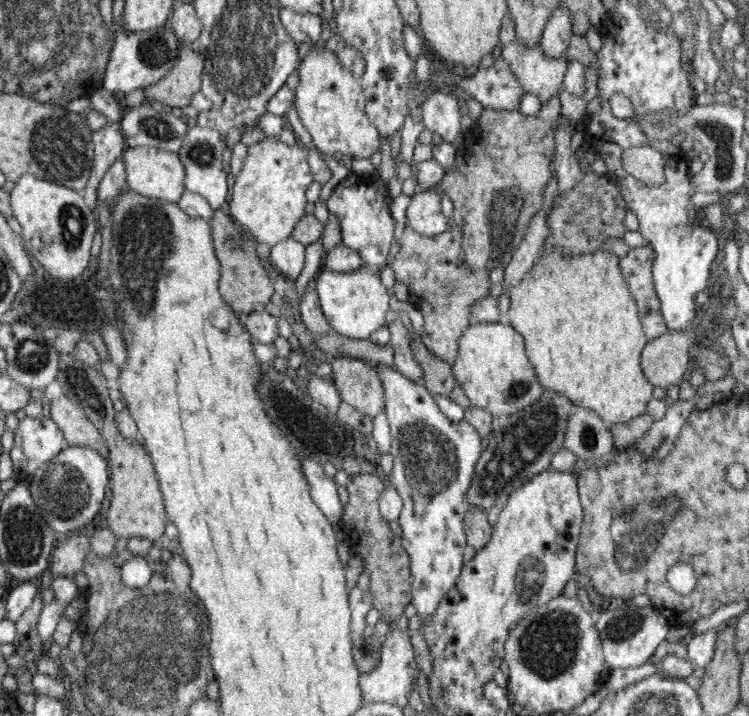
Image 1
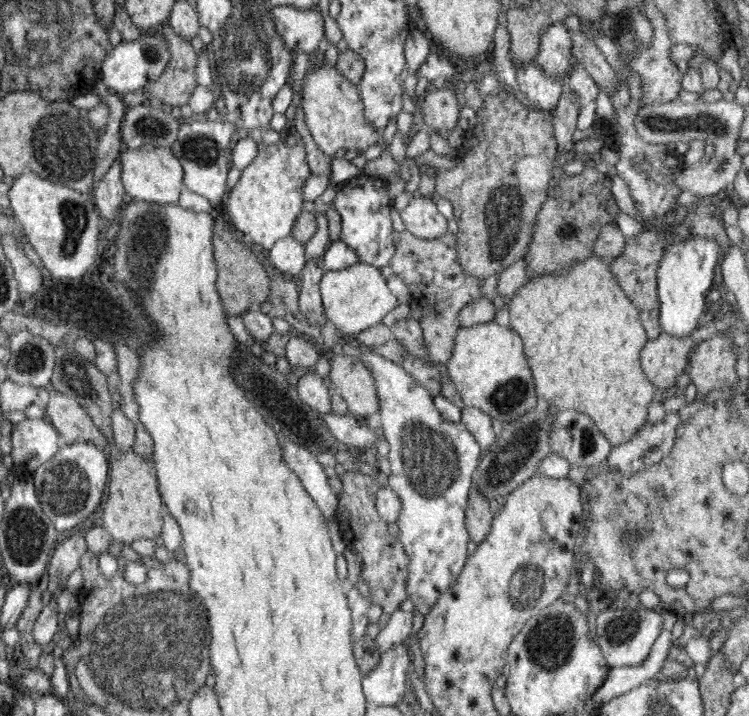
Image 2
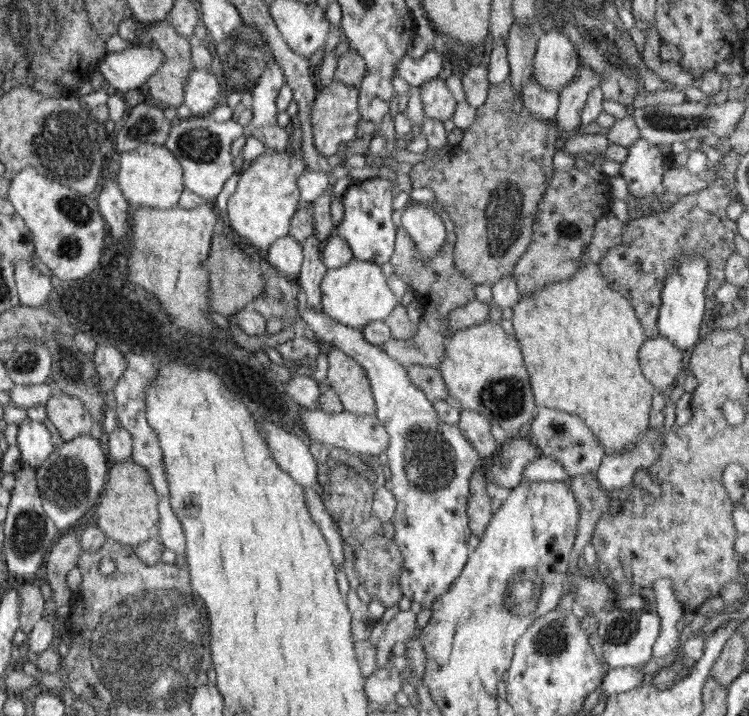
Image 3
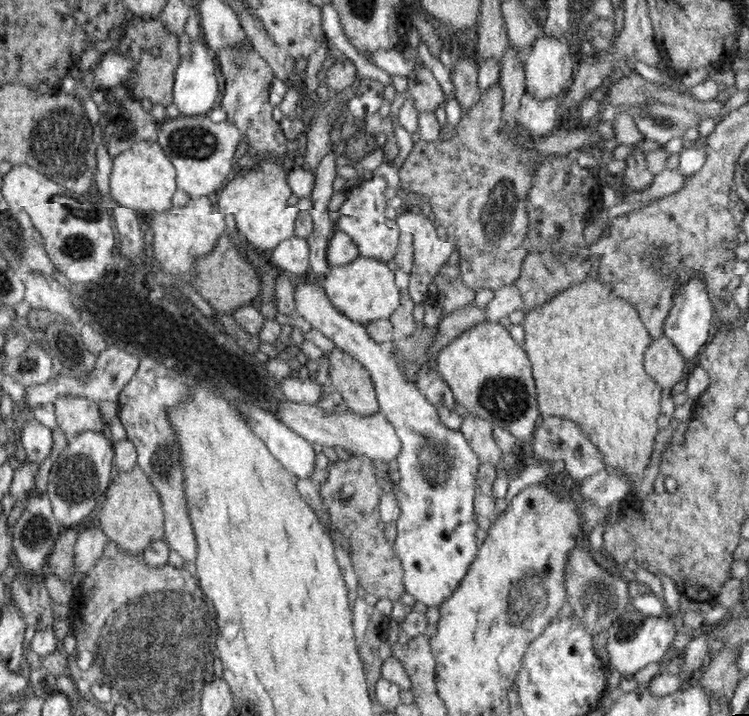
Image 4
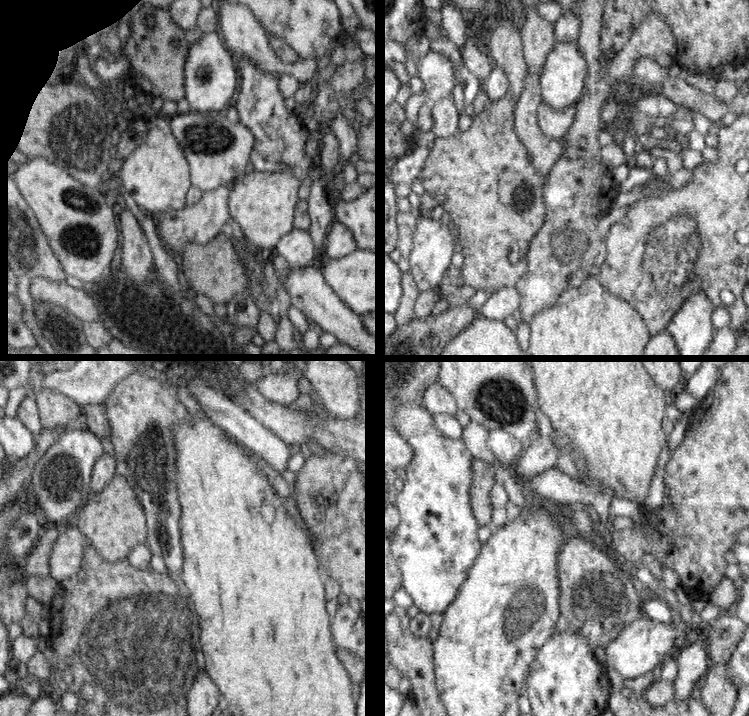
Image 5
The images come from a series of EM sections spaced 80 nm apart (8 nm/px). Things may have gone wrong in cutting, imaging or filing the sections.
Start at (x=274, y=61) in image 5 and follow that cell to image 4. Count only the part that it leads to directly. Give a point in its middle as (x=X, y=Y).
(x=221, y=29)

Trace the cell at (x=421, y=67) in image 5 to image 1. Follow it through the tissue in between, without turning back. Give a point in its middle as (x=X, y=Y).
(x=441, y=114)

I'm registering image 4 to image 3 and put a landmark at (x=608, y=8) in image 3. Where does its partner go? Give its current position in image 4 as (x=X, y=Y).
(x=601, y=8)

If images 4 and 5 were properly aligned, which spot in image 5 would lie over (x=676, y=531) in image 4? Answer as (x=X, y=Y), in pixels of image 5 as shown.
(x=679, y=534)

